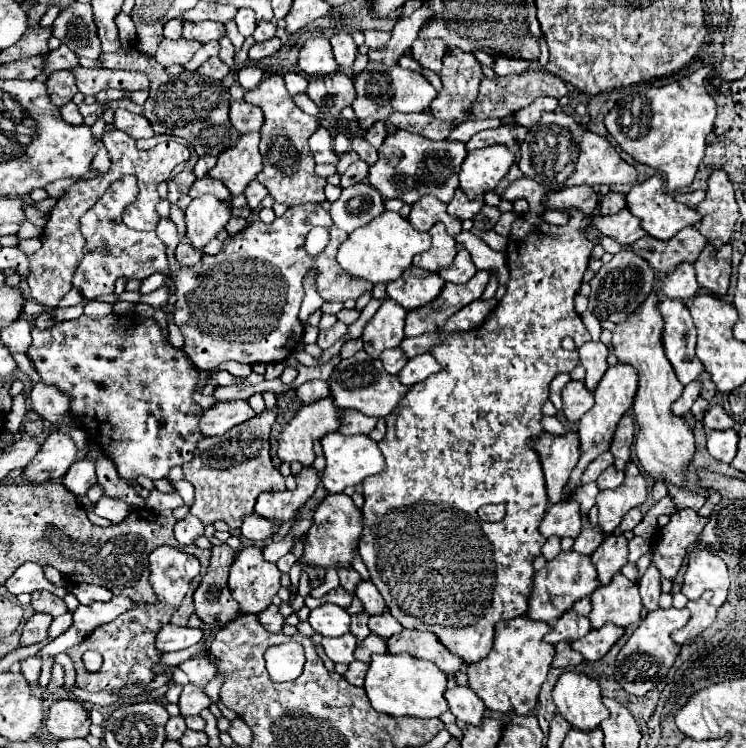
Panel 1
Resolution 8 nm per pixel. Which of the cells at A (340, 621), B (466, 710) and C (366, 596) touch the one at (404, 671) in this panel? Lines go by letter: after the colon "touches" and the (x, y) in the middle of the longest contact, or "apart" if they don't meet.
A: apart
B: touches (445, 699)
C: apart

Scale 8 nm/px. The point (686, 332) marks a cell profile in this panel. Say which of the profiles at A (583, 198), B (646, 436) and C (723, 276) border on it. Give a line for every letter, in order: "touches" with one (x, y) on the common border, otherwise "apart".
A: apart
B: touches (663, 345)
C: apart

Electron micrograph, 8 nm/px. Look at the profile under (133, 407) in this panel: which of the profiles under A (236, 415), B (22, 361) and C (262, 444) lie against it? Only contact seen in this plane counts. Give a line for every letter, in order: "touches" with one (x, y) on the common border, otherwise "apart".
A: touches (197, 424)
B: touches (33, 366)
C: touches (192, 452)

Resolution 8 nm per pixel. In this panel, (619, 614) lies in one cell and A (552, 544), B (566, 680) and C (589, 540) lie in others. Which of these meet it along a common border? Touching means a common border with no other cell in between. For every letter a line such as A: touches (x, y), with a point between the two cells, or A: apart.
A: apart
B: apart
C: apart

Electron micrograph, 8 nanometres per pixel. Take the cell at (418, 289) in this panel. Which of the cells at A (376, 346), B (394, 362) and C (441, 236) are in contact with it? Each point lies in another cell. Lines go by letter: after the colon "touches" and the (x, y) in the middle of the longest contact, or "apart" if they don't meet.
A: touches (397, 303)
B: apart
C: touches (424, 268)

